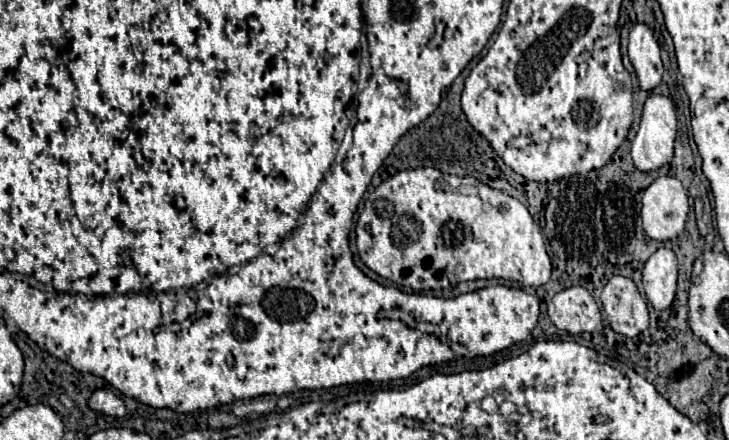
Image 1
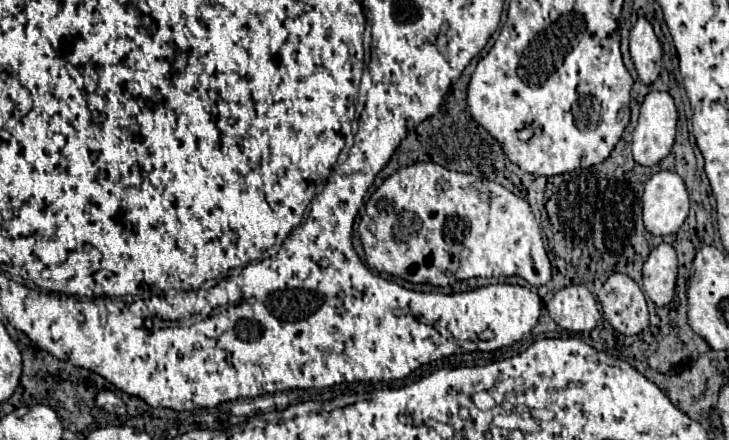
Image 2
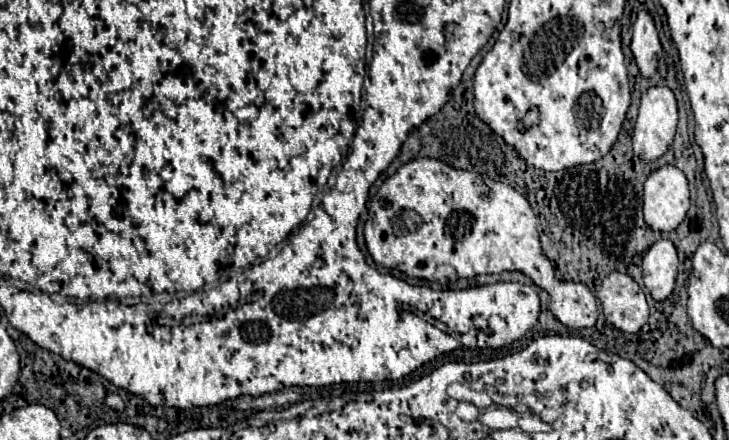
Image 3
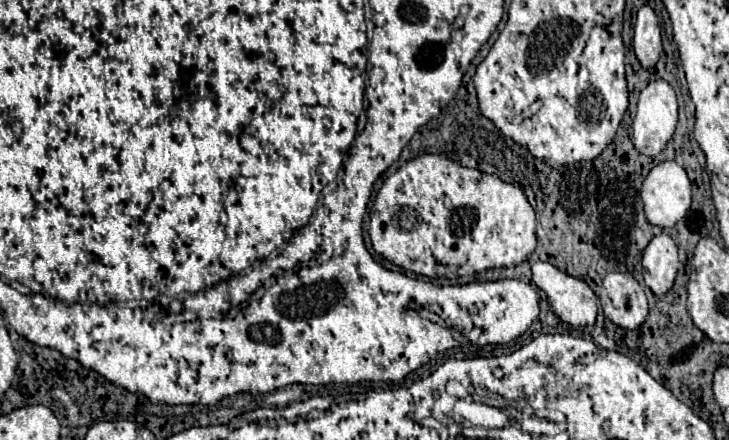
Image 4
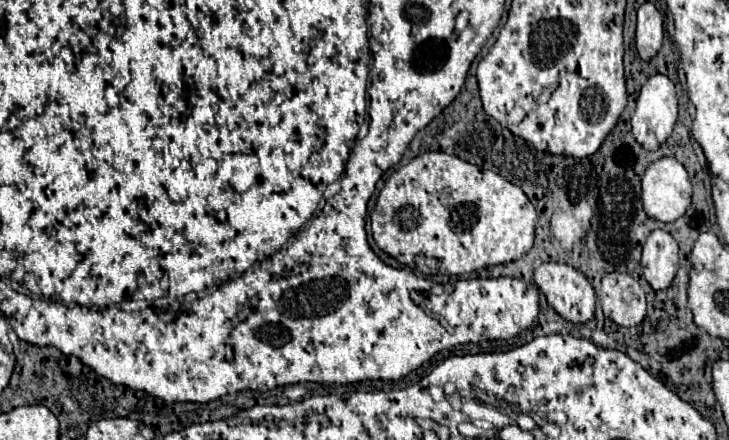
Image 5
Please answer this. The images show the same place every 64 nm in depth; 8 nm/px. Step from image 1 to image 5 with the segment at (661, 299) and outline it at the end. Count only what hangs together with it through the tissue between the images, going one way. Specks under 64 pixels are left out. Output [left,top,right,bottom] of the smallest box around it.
[642,230,678,290]

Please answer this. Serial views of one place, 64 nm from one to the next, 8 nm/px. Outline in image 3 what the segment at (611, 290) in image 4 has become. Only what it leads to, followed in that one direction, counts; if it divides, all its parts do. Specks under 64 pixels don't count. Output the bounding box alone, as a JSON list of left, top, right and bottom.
[364,158,648,332]

